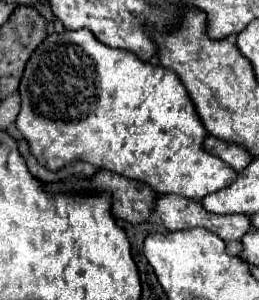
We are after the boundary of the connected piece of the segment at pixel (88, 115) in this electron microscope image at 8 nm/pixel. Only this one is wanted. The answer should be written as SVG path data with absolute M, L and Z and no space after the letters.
M88 30L50 34L26 64L20 96L22 108L16 128L28 140L38 162L52 172L58 172L72 160L84 160L144 182L158 194L180 194L192 200L202 200L236 180L232 166L204 152L202 142L208 132L178 76L164 66L154 68L150 62L142 62L132 52L104 46Z

